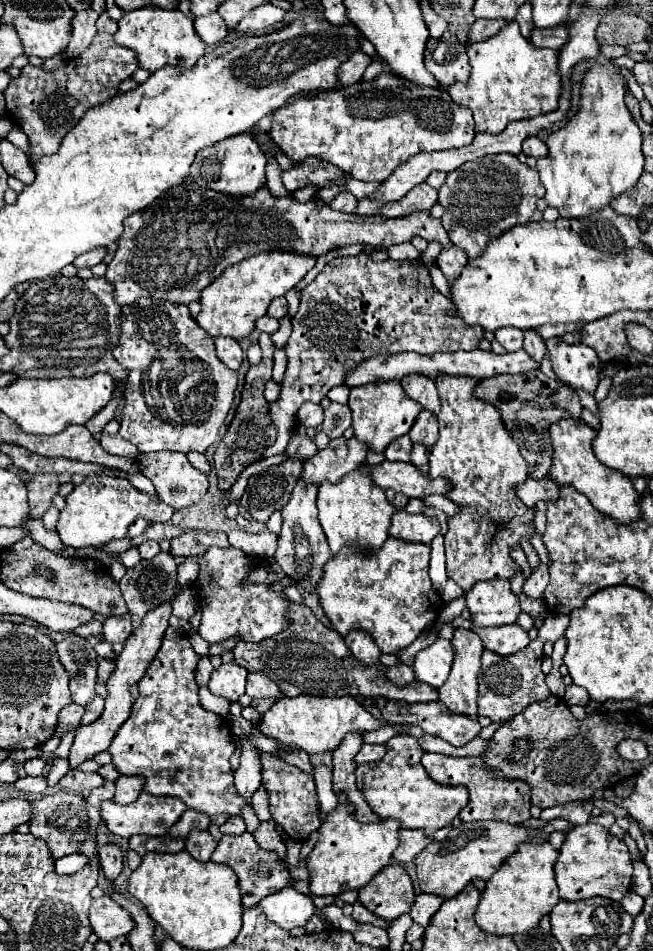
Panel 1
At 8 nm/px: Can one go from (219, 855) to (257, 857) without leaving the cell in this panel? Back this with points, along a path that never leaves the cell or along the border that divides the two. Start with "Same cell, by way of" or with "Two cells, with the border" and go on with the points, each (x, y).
Same cell, by way of (248, 858)

